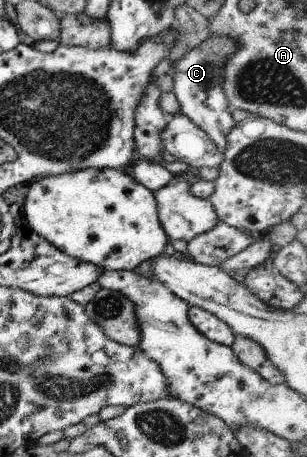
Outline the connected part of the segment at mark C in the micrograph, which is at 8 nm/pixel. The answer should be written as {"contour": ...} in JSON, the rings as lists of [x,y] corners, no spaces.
{"contour":[[[212,36],[207,37],[203,42],[199,41],[199,44],[198,47],[192,48],[191,51],[185,53],[179,61],[173,63],[175,74],[173,75],[172,93],[178,101],[180,112],[186,115],[200,130],[203,130],[216,147],[223,151],[226,146],[227,134],[235,123],[229,113],[228,101],[225,99],[220,86],[222,83],[222,65],[226,57],[236,50],[236,44],[228,38],[213,38]]]}

